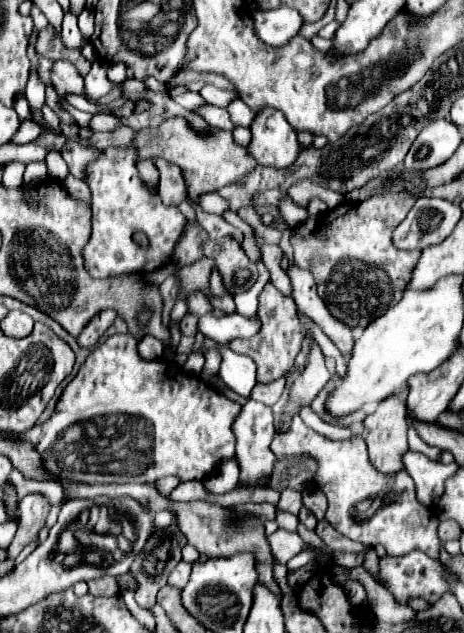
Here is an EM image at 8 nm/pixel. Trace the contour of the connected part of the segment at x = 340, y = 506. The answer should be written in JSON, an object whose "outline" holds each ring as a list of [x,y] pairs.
{"outline":[[[294,416],[286,432],[278,432],[272,440],[276,458],[290,454],[310,454],[318,460],[314,482],[330,500],[326,520],[346,538],[364,544],[382,544],[390,556],[404,556],[414,548],[422,548],[428,556],[438,558],[442,540],[438,538],[438,510],[424,506],[416,498],[416,486],[406,470],[382,474],[368,458],[366,444],[360,436],[344,442],[326,440],[322,434],[308,428],[300,416]]]}

